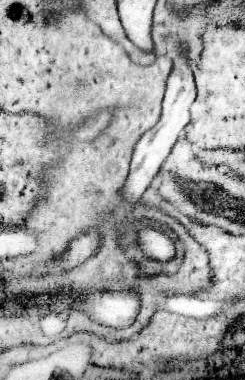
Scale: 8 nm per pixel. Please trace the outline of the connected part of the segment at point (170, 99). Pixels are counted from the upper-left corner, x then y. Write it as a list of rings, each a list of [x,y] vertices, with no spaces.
[[[180,46],[180,56],[176,56],[176,66],[172,68],[172,74],[168,78],[168,88],[166,88],[166,94],[164,94],[164,102],[162,102],[162,116],[160,116],[160,122],[142,134],[142,138],[136,142],[134,146],[134,154],[132,154],[132,164],[130,164],[130,174],[120,190],[120,200],[128,206],[136,204],[142,194],[146,192],[146,188],[150,186],[152,178],[158,174],[160,166],[164,164],[164,160],[168,158],[172,146],[176,144],[180,132],[184,130],[184,126],[190,122],[190,104],[194,102],[196,98],[196,84],[194,84],[194,78],[192,78],[192,70],[188,70],[188,56],[186,56],[186,50],[184,46]]]

